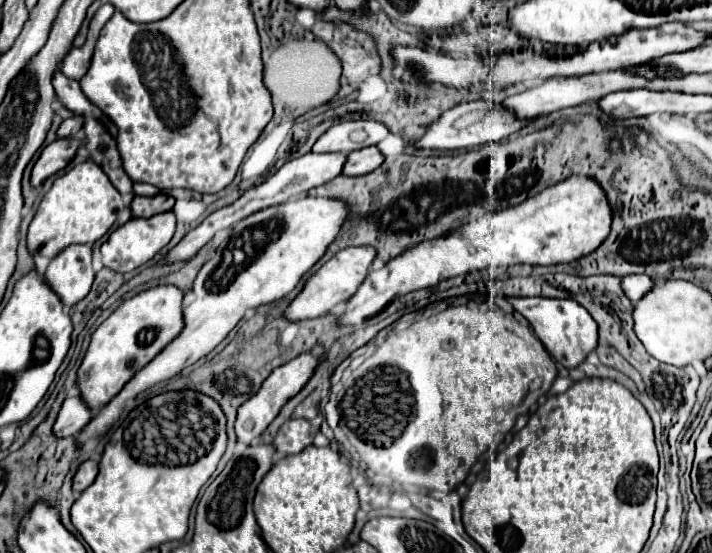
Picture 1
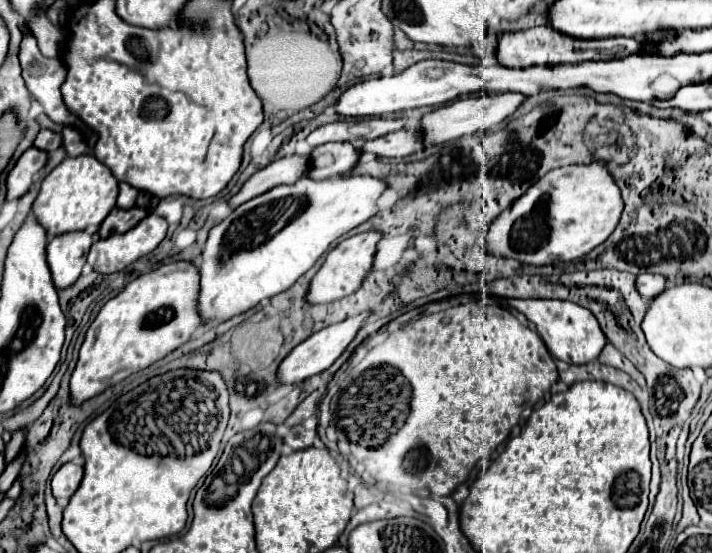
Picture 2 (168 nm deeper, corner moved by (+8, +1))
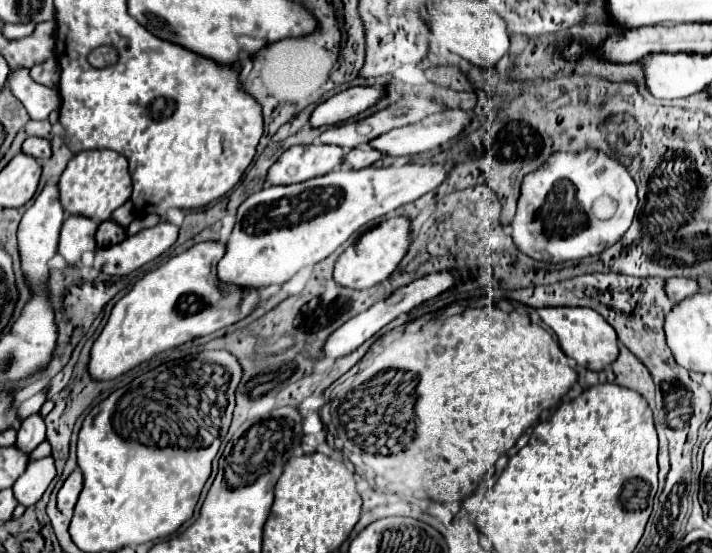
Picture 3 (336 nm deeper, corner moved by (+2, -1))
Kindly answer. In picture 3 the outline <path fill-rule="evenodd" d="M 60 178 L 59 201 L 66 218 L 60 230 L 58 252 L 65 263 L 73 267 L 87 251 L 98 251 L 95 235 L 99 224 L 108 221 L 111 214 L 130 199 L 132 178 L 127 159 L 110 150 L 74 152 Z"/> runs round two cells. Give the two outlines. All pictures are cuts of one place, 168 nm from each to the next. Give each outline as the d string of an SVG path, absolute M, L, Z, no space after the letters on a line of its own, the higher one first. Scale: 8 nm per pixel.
M86 150L74 152L58 182L59 201L65 216L93 219L101 224L126 203L132 195L132 178L128 161L119 153L110 150Z
M66 216L60 230L58 252L69 267L81 261L87 251L98 251L95 235L99 224L93 219Z

